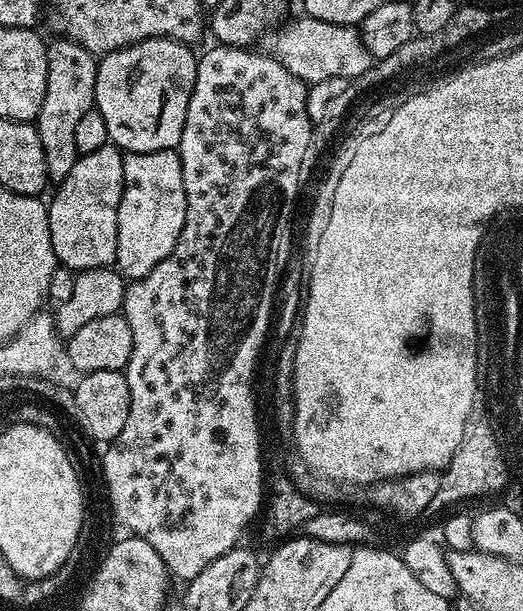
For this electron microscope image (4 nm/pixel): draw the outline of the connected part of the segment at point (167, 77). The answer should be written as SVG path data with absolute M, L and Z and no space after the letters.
M158 36L128 44L116 52L108 52L98 61L94 111L105 118L105 130L110 143L124 153L178 149L181 130L185 126L185 110L189 110L189 98L197 78L197 56L191 52L194 51L188 45Z

